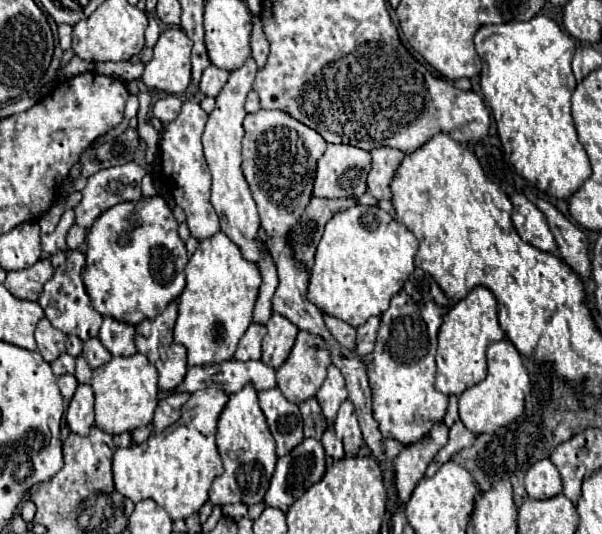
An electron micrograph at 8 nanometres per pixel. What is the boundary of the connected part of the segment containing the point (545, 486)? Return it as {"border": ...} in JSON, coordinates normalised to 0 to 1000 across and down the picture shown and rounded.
{"border":[[[909,858],[889,865],[872,891],[872,914],[879,929],[892,936],[925,929],[935,918],[935,910],[932,910],[932,891],[919,873],[919,865]]]}

